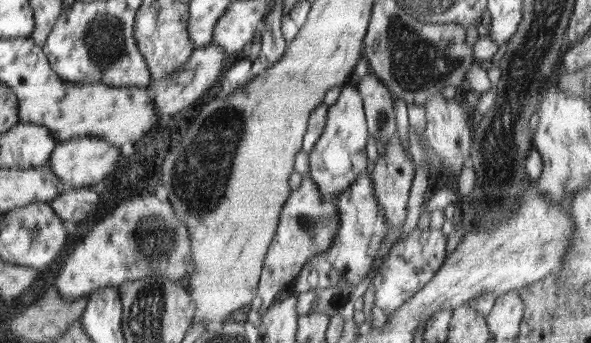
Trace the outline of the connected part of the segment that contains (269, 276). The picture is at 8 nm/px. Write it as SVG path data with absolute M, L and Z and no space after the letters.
M309 177L302 179L297 191L291 191L290 197L284 203L276 233L270 242L264 266L258 284L257 293L262 298L261 313L268 310L268 306L283 289L289 289L304 264L319 253L326 253L331 248L333 239L340 229L340 218L336 209L336 198L322 201L322 195L316 187L316 182Z

